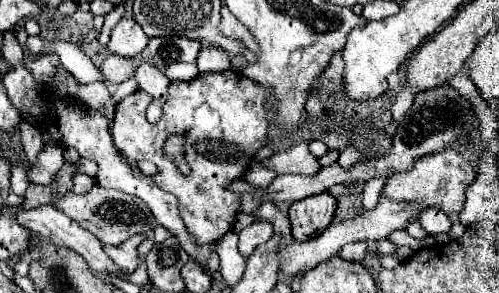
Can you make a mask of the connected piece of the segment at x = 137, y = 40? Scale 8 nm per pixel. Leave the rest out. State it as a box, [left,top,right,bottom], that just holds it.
[109,17,149,59]

